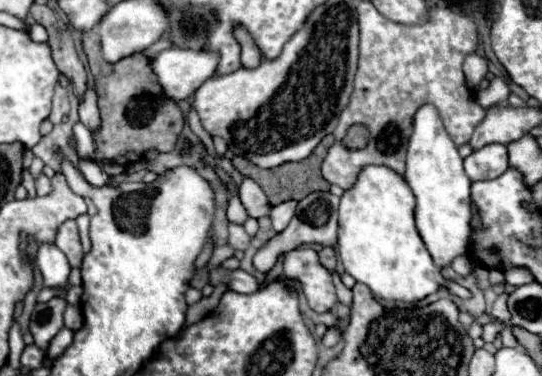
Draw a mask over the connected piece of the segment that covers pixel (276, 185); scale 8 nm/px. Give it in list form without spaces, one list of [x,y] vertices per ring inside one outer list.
[[[241,156],[239,170],[243,176],[253,178],[265,190],[273,206],[287,200],[303,200],[307,194],[329,190],[329,186],[315,186],[315,176],[321,176],[321,160],[317,158],[285,162],[283,166],[263,170]]]

